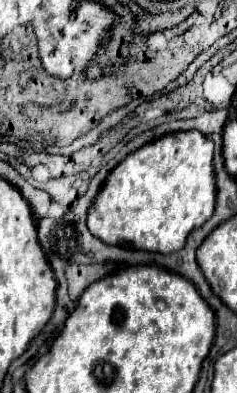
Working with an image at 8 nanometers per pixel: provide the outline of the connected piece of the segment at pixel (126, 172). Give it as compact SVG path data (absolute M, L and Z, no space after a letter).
M179 131L163 135L137 151L129 153L105 179L93 207L87 215L87 227L95 237L107 245L119 245L125 249L143 249L155 253L175 253L185 245L191 231L203 225L213 211L217 201L215 169L213 169L213 141L199 131Z

